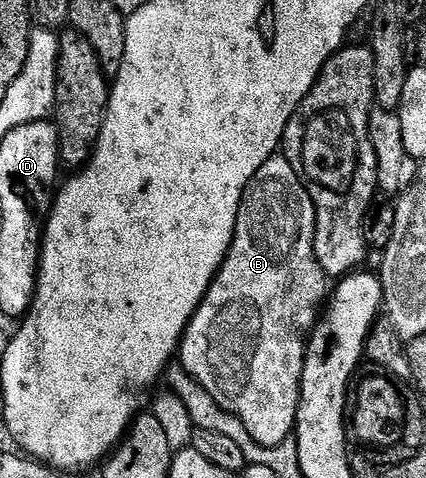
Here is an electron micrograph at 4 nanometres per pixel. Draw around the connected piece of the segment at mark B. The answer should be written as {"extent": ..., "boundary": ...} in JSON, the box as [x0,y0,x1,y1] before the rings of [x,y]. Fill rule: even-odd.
{"extent":[179,153,331,447],"boundary":[[[278,153],[271,156],[261,166],[259,173],[255,173],[255,177],[243,193],[237,214],[235,233],[233,234],[233,244],[229,247],[227,257],[220,270],[217,271],[213,284],[209,286],[209,292],[205,294],[205,299],[199,305],[197,312],[193,314],[193,319],[185,331],[185,338],[181,340],[179,348],[180,366],[196,377],[199,385],[203,385],[203,389],[207,389],[207,393],[211,393],[211,397],[215,397],[215,401],[223,410],[239,417],[239,421],[243,421],[247,433],[251,433],[251,437],[255,437],[255,441],[259,441],[259,445],[264,447],[277,447],[294,434],[297,425],[297,410],[301,400],[301,378],[305,364],[305,349],[310,334],[317,326],[317,320],[322,314],[323,304],[331,291],[331,280],[323,273],[323,269],[315,257],[316,224],[317,214],[315,213],[315,205],[311,201],[311,193],[305,188],[305,183],[299,177],[299,173],[295,173],[291,161],[287,161],[284,154]]]}

